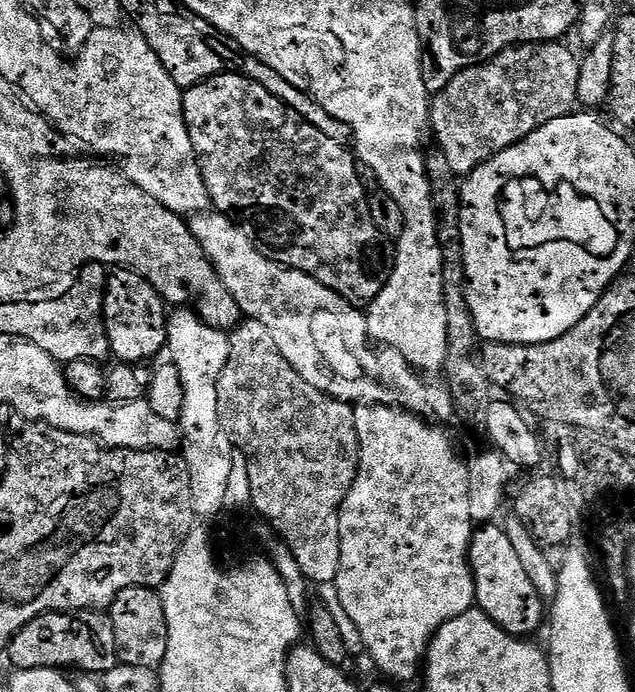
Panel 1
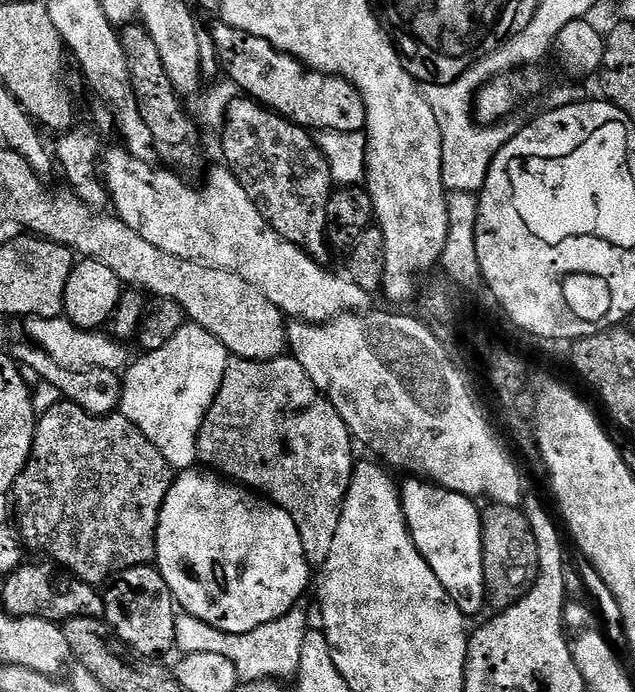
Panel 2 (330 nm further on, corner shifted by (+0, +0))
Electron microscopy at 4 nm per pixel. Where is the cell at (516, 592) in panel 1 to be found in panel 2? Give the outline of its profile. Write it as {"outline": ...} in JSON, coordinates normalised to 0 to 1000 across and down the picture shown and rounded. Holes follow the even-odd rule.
{"outline":[[[643,691],[630,705],[630,730],[636,733],[636,749],[655,793],[671,806],[677,824],[696,841],[709,864],[724,877],[732,892],[743,893],[762,879],[765,851],[762,848],[762,753],[757,736],[750,736],[751,724],[724,711],[710,711],[666,691]]]}

